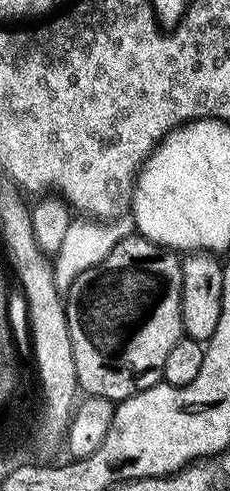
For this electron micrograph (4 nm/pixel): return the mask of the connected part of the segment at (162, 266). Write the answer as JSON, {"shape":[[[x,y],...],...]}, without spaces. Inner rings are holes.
{"shape":[[[138,234],[119,241],[101,264],[87,269],[74,281],[64,302],[65,316],[71,337],[71,353],[75,353],[77,386],[86,396],[97,395],[110,401],[120,401],[162,382],[163,361],[167,361],[167,353],[171,353],[172,347],[183,337],[182,289],[183,273],[178,252]]]}

